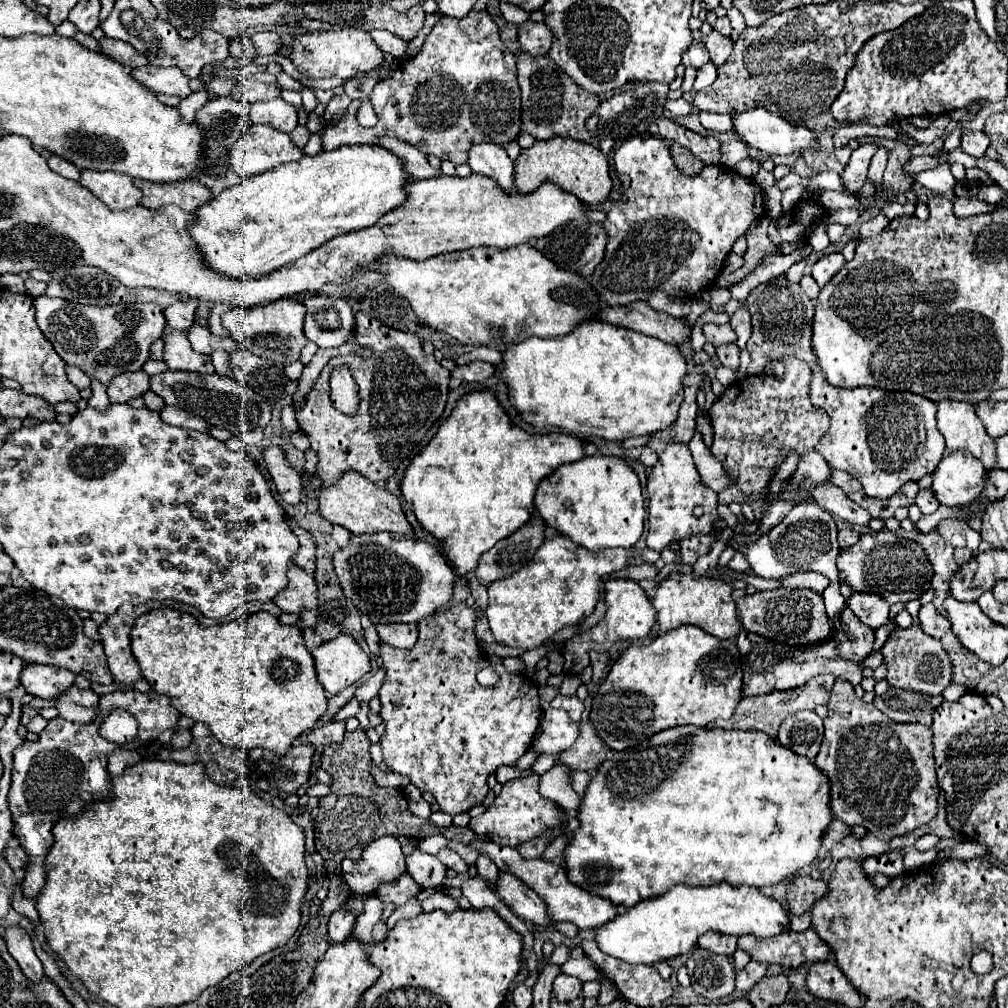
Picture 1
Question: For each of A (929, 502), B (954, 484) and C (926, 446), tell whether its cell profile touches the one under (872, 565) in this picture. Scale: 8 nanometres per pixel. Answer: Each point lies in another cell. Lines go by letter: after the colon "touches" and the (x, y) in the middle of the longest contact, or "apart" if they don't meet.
A: apart
B: apart
C: apart

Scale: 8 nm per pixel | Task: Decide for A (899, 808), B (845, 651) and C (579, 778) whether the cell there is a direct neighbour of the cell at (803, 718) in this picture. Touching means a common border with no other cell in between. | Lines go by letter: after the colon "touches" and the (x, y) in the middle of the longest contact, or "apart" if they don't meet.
A: touches (821, 741)
B: apart
C: apart

